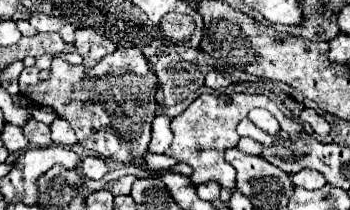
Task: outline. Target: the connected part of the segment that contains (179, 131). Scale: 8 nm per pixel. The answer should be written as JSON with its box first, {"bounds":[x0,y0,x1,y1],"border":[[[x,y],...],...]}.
{"bounds":[164,92,304,190],"border":[[[230,92],[230,94],[202,94],[198,96],[180,116],[172,118],[172,132],[174,132],[174,142],[170,144],[170,148],[164,152],[170,158],[176,158],[178,162],[186,162],[194,172],[190,176],[194,186],[200,186],[208,180],[216,180],[222,188],[232,190],[236,184],[236,172],[234,168],[224,160],[224,150],[232,148],[238,144],[238,134],[236,134],[236,126],[242,118],[246,118],[246,114],[252,108],[266,108],[270,114],[276,116],[276,120],[280,122],[280,128],[286,132],[300,132],[304,130],[304,126],[300,122],[296,122],[294,118],[286,118],[278,106],[268,100],[262,94],[238,94],[238,92]]]}

